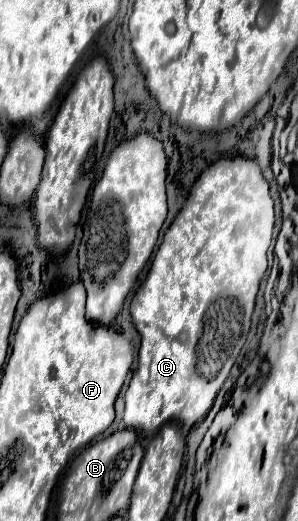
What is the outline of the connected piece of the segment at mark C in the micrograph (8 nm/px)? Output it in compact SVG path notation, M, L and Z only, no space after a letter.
M226 158L218 160L200 174L182 210L170 224L170 230L166 230L164 240L148 270L148 276L130 304L132 322L142 336L142 346L138 356L138 370L134 372L130 386L126 390L124 422L128 428L138 428L138 432L152 436L164 422L172 420L174 416L182 414L182 420L190 418L190 426L194 426L200 418L208 414L222 384L220 380L208 382L196 374L196 344L204 328L204 312L224 290L240 290L240 306L244 308L244 328L250 326L258 286L268 268L266 252L272 240L272 230L274 202L268 190L268 182L264 180L256 160Z

